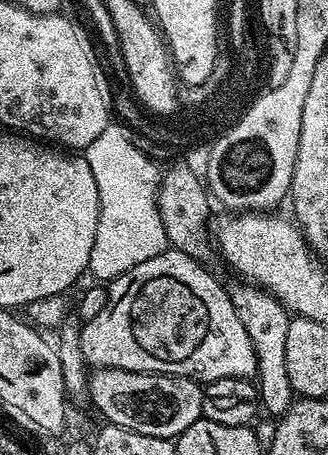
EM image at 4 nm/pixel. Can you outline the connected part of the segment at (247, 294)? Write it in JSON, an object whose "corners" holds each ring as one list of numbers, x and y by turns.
{"corners":[[257,285,229,288,230,300,240,317,240,325,248,329,248,337,256,349,260,374,256,379,260,407,267,416,281,417,294,402,296,396,288,381,288,365,284,365,284,344,288,337,288,325,292,315,269,291]]}

